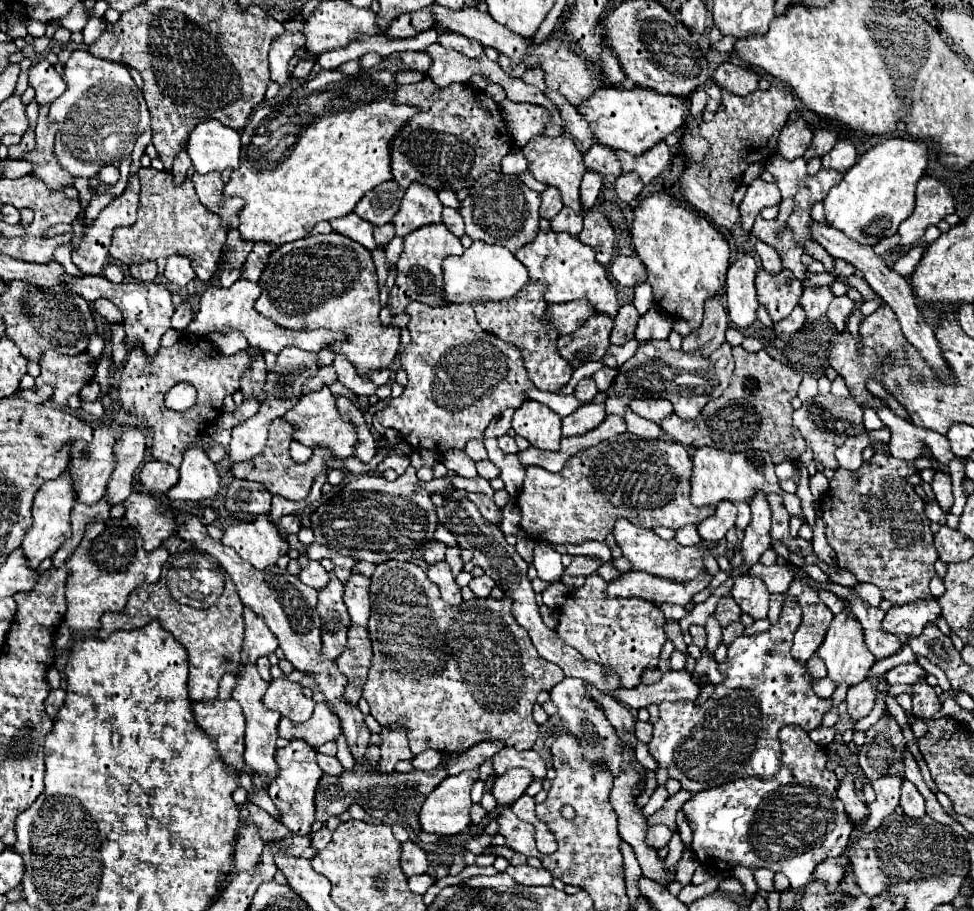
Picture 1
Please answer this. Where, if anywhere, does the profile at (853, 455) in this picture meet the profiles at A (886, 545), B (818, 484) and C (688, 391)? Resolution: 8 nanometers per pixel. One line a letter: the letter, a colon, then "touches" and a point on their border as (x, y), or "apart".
A: touches (851, 470)
B: apart
C: apart

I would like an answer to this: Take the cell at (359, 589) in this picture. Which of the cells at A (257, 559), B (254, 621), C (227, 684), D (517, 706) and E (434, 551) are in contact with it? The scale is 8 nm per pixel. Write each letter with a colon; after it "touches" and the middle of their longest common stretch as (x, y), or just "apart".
A: apart
B: apart
C: apart
D: touches (369, 602)
E: apart

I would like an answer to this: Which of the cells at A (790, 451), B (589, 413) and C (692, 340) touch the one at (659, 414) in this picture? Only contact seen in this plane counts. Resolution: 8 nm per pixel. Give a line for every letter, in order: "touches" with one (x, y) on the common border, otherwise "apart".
A: touches (666, 416)
B: apart
C: apart

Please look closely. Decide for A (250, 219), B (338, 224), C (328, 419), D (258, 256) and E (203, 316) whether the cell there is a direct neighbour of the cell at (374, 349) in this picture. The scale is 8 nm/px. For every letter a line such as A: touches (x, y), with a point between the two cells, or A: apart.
A: touches (292, 241)
B: touches (353, 240)
C: apart
D: touches (266, 264)
E: touches (296, 329)

